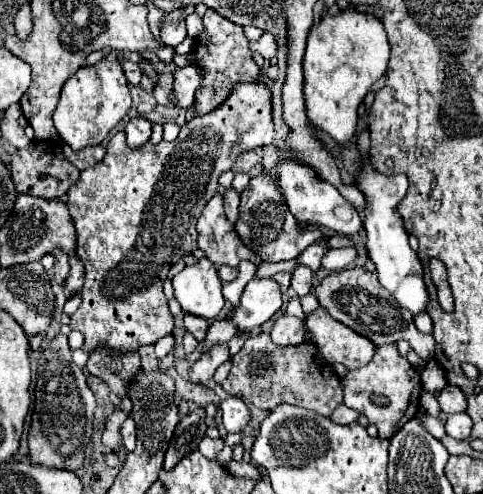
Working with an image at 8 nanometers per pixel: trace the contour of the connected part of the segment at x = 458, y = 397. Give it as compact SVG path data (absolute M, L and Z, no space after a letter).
M447 385L447 387L439 393L437 401L439 401L439 405L441 405L441 411L443 411L443 413L449 413L449 415L451 415L451 413L461 413L461 411L467 409L465 395L463 395L463 391L461 391L459 387L455 387L455 385Z

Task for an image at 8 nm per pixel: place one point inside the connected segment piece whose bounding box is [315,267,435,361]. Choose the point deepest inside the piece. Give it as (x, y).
(353, 296)

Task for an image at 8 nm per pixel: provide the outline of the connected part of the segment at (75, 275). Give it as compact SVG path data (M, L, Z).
M69 251L69 267L71 267L69 269L69 275L67 275L65 283L63 283L65 299L71 299L83 287L83 273L85 273L85 269L83 269L81 259L77 259L77 253L75 251Z

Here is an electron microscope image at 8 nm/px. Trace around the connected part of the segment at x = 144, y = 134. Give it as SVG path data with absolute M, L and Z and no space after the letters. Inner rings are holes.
M133 117L125 125L125 133L127 133L127 145L129 147L141 147L151 137L151 123L145 117Z

